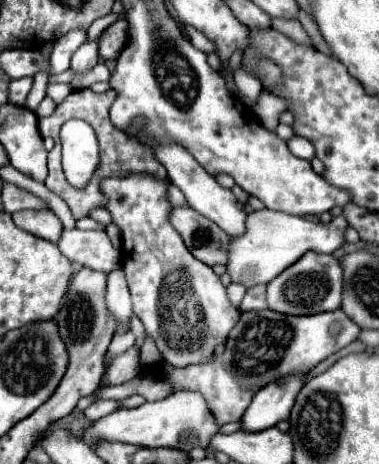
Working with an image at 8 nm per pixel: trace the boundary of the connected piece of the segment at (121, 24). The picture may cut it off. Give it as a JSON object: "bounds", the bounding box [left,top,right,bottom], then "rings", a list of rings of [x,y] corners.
{"bounds":[99,18,127,60],"rings":[[[119,18],[109,28],[105,28],[99,36],[99,56],[103,60],[117,60],[121,48],[127,40],[127,20]]]}

